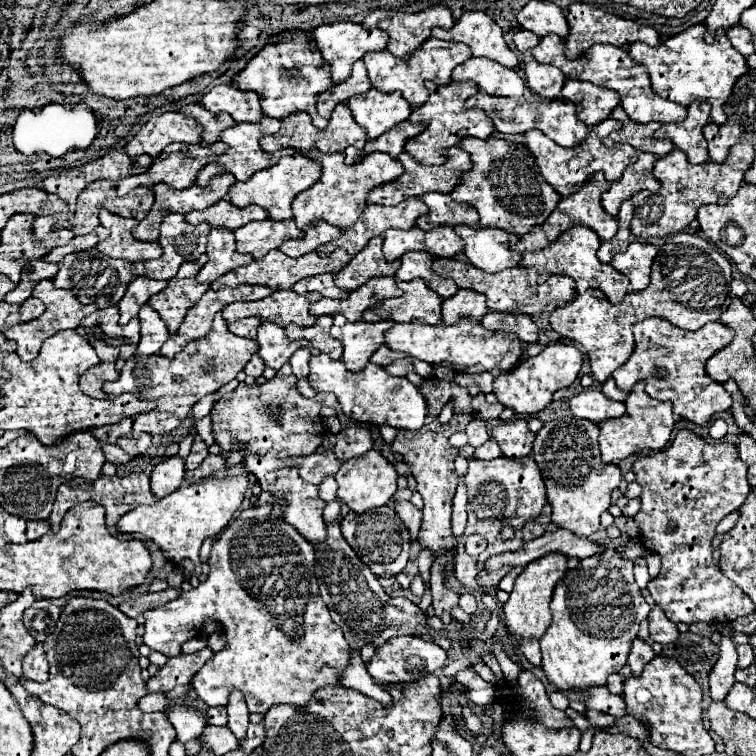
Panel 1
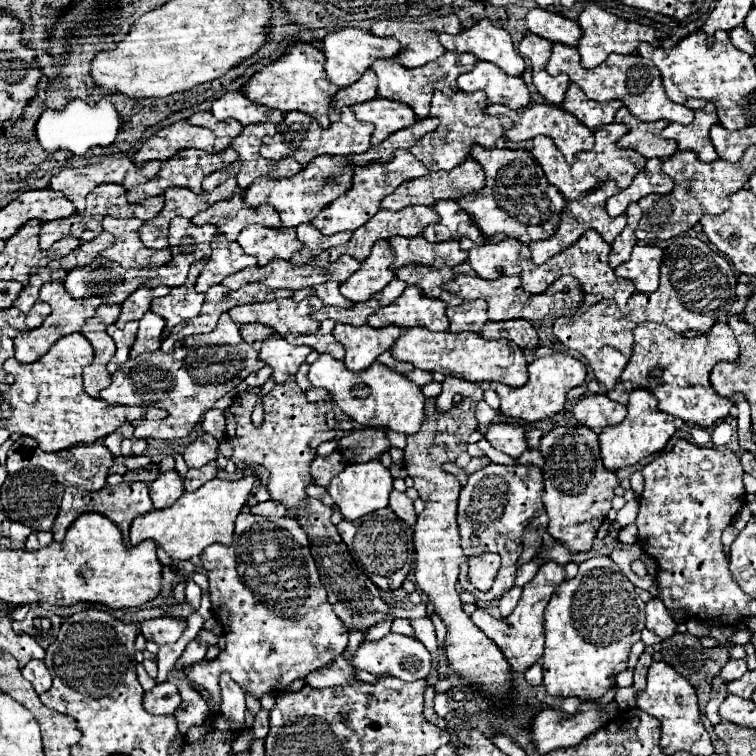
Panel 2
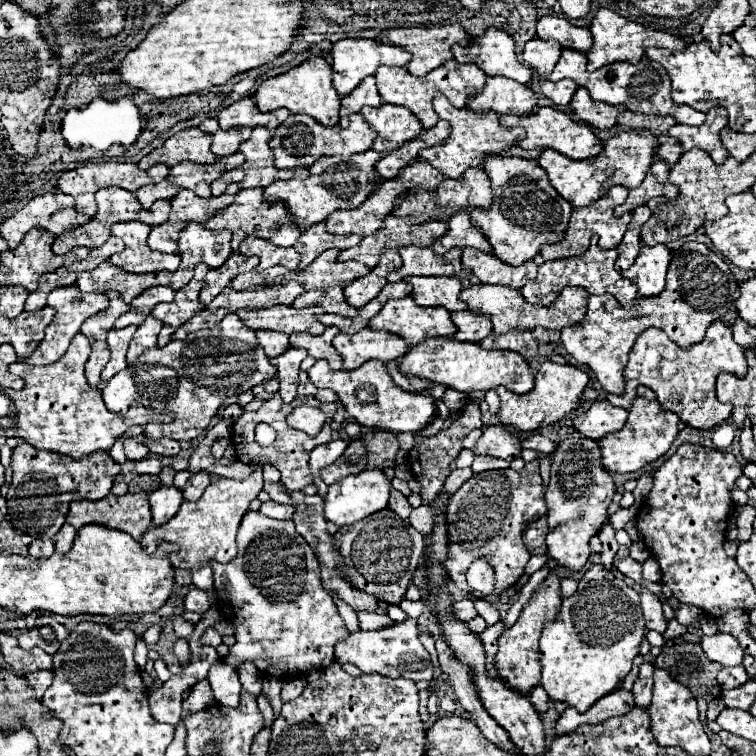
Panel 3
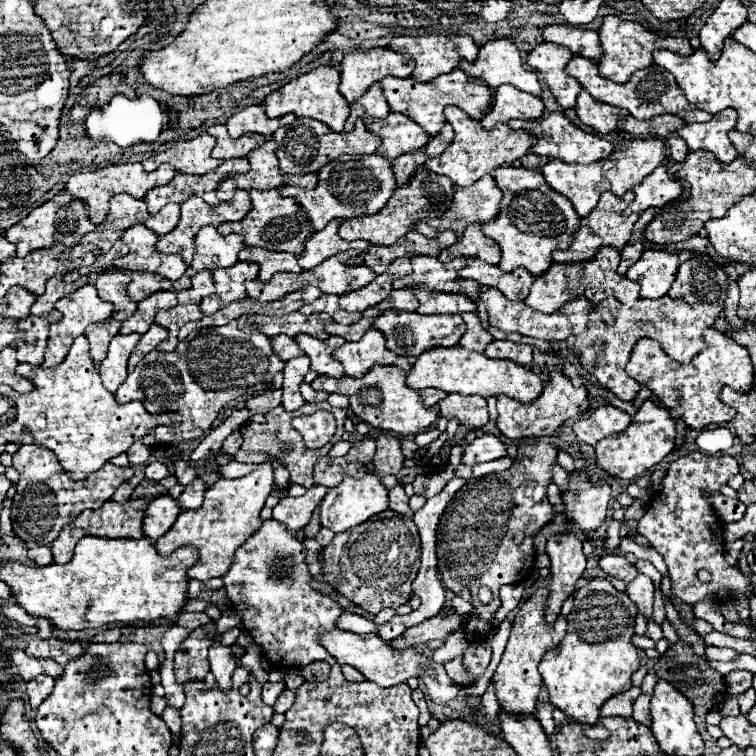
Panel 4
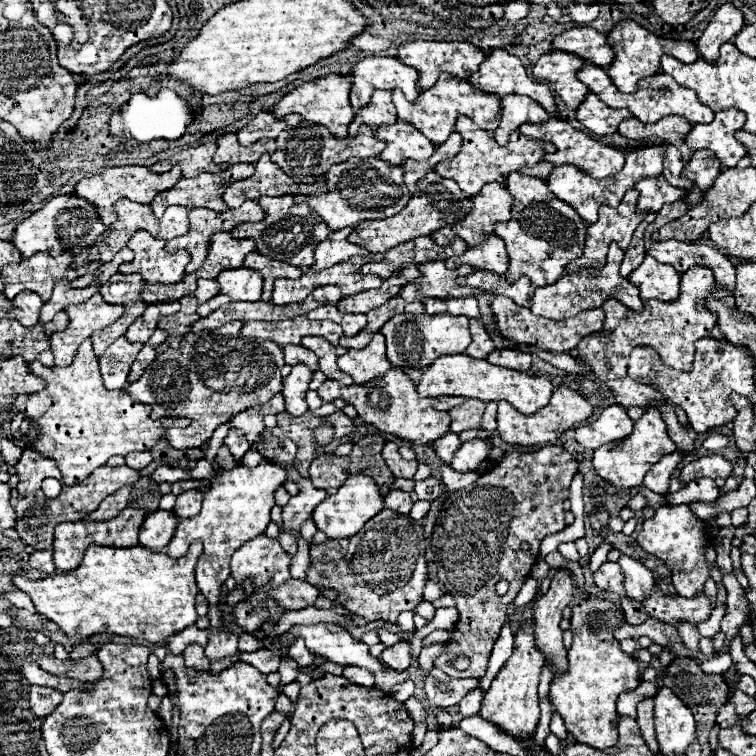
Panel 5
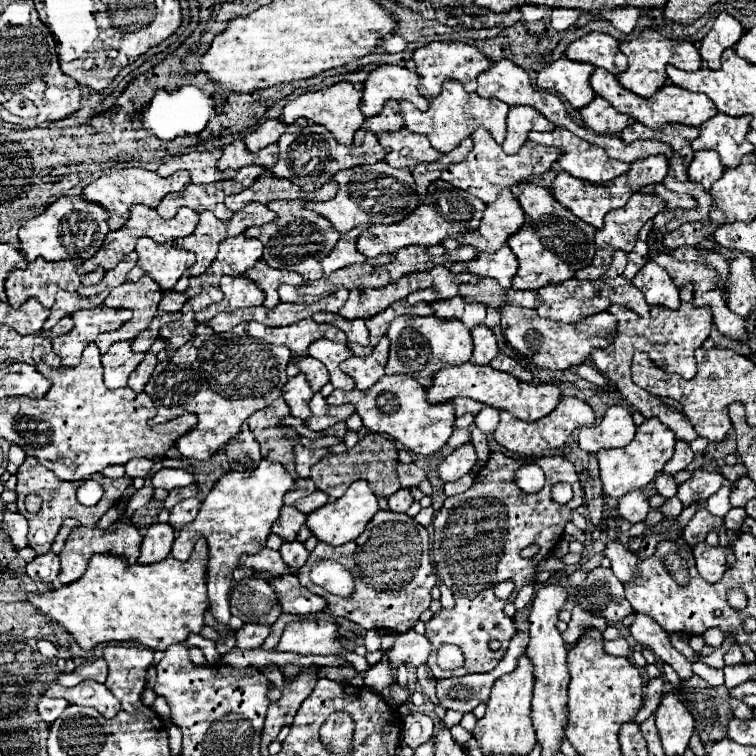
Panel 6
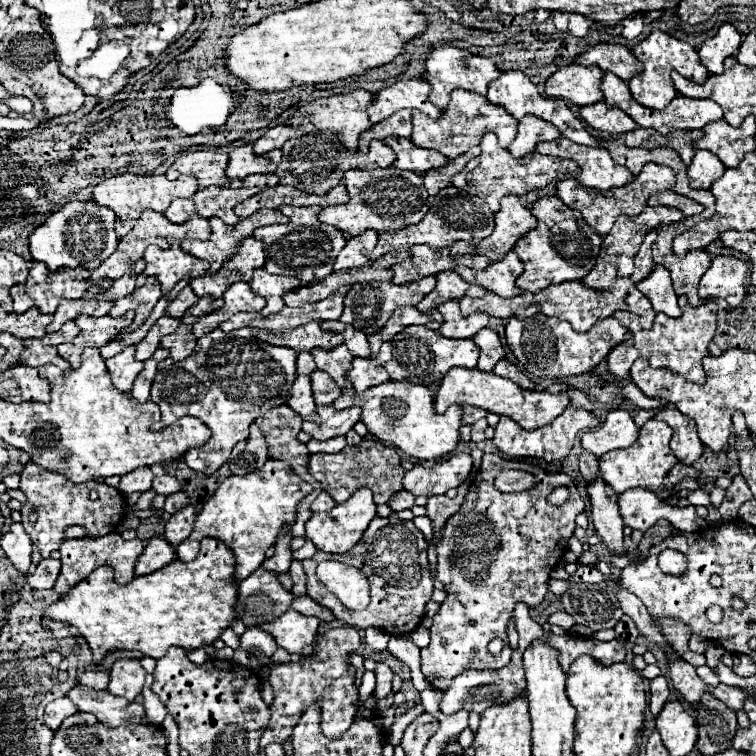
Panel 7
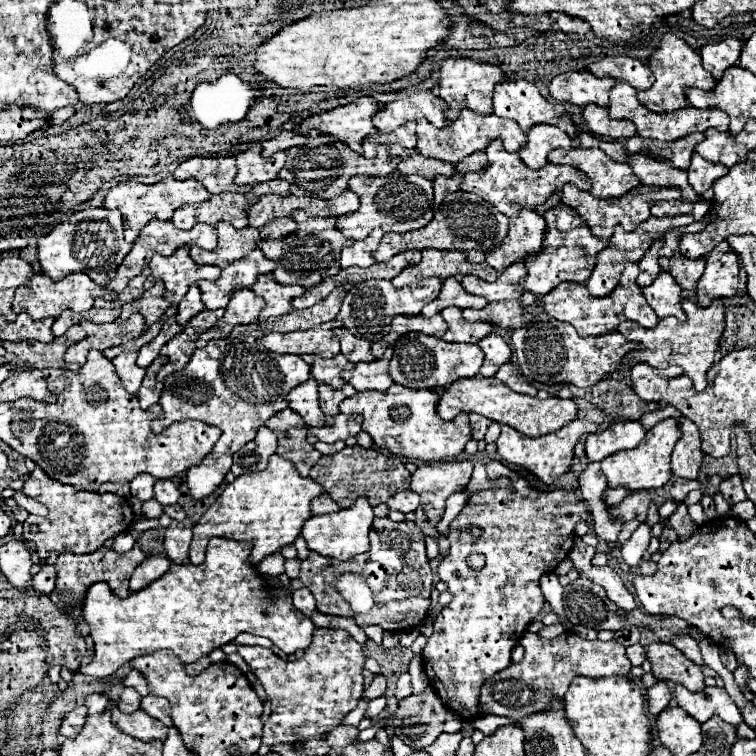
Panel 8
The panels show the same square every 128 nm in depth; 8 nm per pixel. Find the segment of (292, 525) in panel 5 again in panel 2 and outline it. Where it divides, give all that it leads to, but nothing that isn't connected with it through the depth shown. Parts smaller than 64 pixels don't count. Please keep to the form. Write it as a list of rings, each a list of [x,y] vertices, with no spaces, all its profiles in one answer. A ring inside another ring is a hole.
[[[272,500],[260,502],[260,504],[252,506],[252,508],[250,508],[250,514],[260,516],[286,516],[284,506],[282,506],[282,504],[276,504],[276,502],[272,502]]]

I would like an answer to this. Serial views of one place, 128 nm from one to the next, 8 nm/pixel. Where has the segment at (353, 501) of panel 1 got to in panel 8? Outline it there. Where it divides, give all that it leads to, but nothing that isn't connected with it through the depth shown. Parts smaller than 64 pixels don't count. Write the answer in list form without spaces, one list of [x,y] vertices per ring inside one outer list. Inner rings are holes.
[[[358,498],[350,508],[342,508],[334,514],[308,518],[302,526],[302,536],[308,542],[310,550],[336,560],[350,560],[352,556],[362,554],[370,548],[368,532],[370,532],[372,520],[374,520],[374,512],[372,512],[372,506],[368,504],[368,498]]]

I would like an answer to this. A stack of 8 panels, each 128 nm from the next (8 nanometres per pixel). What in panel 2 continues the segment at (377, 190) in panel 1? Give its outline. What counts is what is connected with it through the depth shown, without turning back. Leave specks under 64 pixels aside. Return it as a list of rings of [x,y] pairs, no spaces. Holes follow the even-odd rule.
[[[466,158],[462,164],[458,164],[456,168],[452,168],[450,172],[430,172],[426,176],[408,180],[404,184],[400,184],[392,194],[388,194],[380,204],[386,210],[400,210],[412,204],[424,204],[424,206],[432,206],[436,200],[458,200],[464,194],[472,194],[478,192],[484,186],[484,172],[480,168],[480,164],[474,158]]]

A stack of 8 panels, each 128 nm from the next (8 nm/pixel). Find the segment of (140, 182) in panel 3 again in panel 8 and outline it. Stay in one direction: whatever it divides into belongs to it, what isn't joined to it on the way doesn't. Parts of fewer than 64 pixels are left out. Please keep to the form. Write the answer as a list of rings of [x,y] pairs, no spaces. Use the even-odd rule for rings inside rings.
[[[174,178],[156,182],[156,184],[140,184],[136,180],[128,180],[128,182],[118,182],[116,186],[112,186],[104,198],[104,208],[118,208],[124,216],[124,238],[126,242],[134,242],[140,226],[146,224],[146,220],[158,218],[158,220],[170,220],[172,212],[184,204],[196,204],[202,200],[208,200],[210,194],[206,192],[206,188],[196,180],[196,178],[188,178],[184,182],[178,182]]]

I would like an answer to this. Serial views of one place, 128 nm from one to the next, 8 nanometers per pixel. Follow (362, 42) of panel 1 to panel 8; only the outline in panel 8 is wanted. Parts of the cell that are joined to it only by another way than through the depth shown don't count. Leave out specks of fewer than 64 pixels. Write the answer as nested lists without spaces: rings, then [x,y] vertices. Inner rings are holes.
[[[420,90],[420,92],[412,92],[406,98],[398,98],[386,104],[380,112],[374,114],[372,124],[380,132],[392,132],[400,124],[426,118],[436,128],[444,128],[448,124],[448,120],[444,118],[444,108],[446,104],[440,96],[432,94],[430,90]]]

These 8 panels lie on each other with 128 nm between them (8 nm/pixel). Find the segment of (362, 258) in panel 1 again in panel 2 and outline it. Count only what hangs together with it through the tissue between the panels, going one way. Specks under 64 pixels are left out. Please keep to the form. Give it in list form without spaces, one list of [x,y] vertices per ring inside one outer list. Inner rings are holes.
[[[378,240],[372,246],[370,256],[360,264],[360,268],[340,284],[340,292],[352,302],[364,302],[380,292],[390,280],[396,278],[392,270],[392,250],[388,240]]]

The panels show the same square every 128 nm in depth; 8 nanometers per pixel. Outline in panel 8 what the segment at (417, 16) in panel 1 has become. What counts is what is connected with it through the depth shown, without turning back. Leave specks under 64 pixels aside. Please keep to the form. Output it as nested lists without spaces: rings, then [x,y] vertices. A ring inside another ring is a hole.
[[[444,58],[440,62],[440,78],[438,78],[440,92],[438,94],[448,104],[448,108],[444,110],[446,120],[456,120],[462,108],[472,108],[480,114],[490,114],[492,112],[492,92],[500,80],[504,80],[504,72],[494,64],[478,62],[472,58]]]

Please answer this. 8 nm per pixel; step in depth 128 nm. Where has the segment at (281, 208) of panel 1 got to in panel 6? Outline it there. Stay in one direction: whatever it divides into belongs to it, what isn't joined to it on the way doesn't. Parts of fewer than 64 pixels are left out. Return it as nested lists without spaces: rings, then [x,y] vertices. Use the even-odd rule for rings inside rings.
[[[384,160],[376,164],[364,164],[364,166],[340,170],[336,172],[334,182],[338,184],[338,194],[332,200],[306,202],[306,208],[328,218],[330,224],[340,234],[364,222],[366,224],[396,224],[420,204],[410,168],[392,168]]]

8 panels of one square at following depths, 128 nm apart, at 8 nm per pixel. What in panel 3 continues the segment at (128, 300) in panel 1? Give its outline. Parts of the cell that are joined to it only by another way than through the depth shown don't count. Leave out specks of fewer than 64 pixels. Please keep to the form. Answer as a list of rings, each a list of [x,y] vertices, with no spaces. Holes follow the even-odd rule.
[[[154,286],[154,288],[148,288],[144,290],[140,296],[136,296],[130,304],[130,312],[128,314],[122,314],[118,320],[116,320],[116,328],[124,328],[124,326],[130,326],[130,324],[136,324],[140,326],[146,316],[152,312],[154,304],[160,304],[160,302],[170,302],[174,300],[174,290],[168,288],[168,286]]]

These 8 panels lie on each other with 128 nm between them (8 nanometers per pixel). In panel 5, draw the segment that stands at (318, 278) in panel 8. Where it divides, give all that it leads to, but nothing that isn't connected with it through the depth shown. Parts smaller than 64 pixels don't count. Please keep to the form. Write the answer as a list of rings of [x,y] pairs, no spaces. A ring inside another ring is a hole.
[[[262,196],[258,198],[258,204],[266,212],[264,220],[260,222],[244,222],[238,228],[234,228],[230,234],[234,238],[252,238],[256,242],[256,250],[264,256],[270,256],[274,260],[282,260],[288,264],[294,264],[302,270],[308,270],[310,264],[314,262],[314,244],[324,240],[328,236],[328,226],[308,208],[306,202],[296,204],[292,196],[278,196],[278,198],[268,198]]]

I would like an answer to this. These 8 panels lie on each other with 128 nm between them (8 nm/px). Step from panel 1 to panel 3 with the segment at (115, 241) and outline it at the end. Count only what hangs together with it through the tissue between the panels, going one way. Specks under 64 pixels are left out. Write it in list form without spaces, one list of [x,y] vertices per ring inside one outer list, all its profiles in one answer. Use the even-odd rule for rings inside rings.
[[[118,222],[112,224],[112,236],[118,236],[124,240],[126,248],[110,258],[110,262],[126,272],[160,272],[160,270],[170,270],[174,272],[180,264],[178,254],[162,254],[162,252],[152,252],[146,244],[150,226],[144,222]]]

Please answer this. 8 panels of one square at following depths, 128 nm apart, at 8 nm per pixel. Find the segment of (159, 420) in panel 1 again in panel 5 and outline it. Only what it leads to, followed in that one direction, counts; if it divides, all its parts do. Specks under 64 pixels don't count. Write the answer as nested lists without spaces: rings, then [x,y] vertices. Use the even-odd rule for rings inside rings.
[[[230,322],[214,330],[188,332],[180,350],[158,354],[144,374],[126,386],[126,392],[136,402],[152,406],[152,418],[186,416],[192,424],[184,430],[166,430],[166,440],[176,450],[202,446],[212,432],[236,416],[238,412],[268,402],[282,390],[280,370],[284,358],[280,346],[272,340],[246,338],[240,334],[242,322]]]

